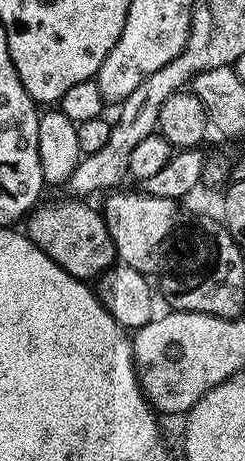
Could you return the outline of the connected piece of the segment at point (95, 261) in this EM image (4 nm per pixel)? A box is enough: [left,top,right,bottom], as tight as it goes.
[25,199,117,279]

